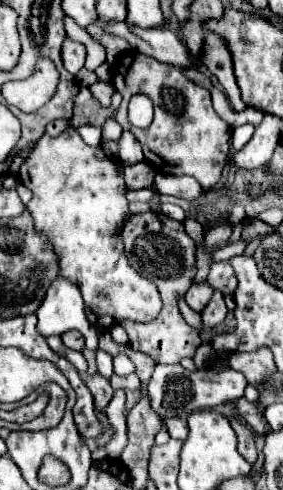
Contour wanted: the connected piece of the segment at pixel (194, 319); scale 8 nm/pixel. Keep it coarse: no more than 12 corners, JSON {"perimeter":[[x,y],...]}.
{"perimeter":[[184,297],[178,299],[178,307],[186,322],[201,330],[201,316],[192,311]]}

